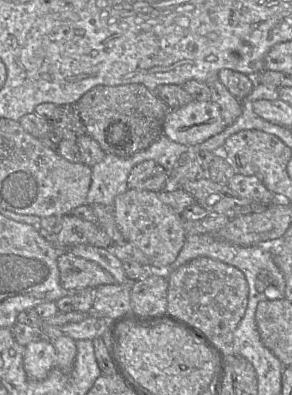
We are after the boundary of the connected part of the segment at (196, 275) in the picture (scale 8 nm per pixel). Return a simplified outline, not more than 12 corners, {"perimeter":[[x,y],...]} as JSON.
{"perimeter":[[197,257],[170,271],[167,312],[227,362],[249,286],[236,267]]}

